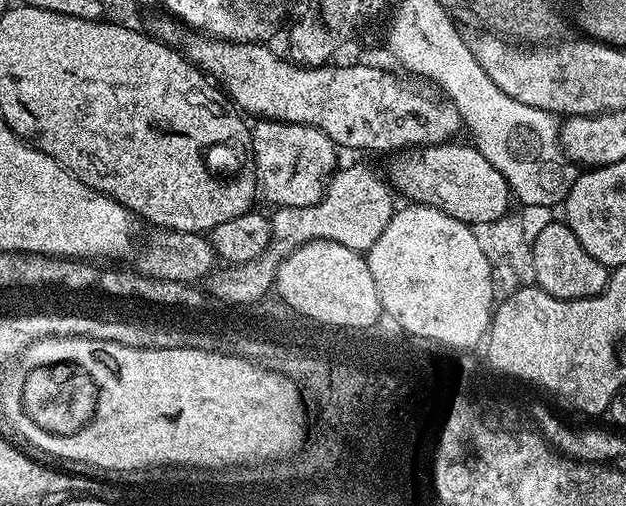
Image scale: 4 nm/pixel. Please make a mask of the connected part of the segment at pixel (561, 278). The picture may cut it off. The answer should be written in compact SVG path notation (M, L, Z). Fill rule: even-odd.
M552 219L541 230L541 235L537 235L532 245L532 265L534 284L557 299L572 301L582 297L595 297L607 287L607 266L597 263L597 259L593 259L593 255L581 247L571 228L559 219Z

